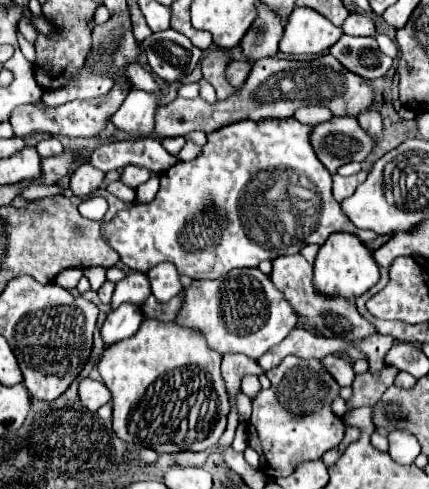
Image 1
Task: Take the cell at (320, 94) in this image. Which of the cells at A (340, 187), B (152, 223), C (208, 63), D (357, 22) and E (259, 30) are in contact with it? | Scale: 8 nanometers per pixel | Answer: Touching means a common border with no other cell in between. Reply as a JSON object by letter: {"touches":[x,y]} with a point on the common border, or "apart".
{"A":"apart","B":{"touches":[250,120]},"C":{"touches":[228,97]},"D":"apart","E":{"touches":[263,58]}}

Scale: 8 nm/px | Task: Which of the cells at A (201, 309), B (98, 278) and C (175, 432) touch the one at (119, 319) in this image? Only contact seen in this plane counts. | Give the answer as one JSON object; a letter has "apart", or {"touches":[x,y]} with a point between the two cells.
{"A":"apart","B":"apart","C":{"touches":[129,336]}}

